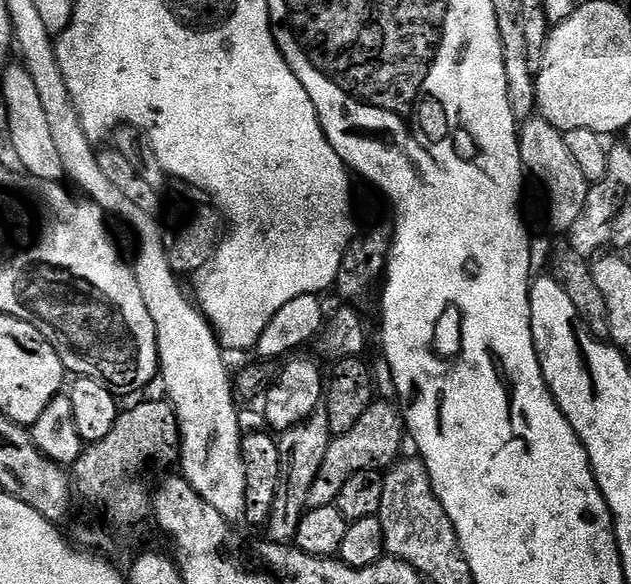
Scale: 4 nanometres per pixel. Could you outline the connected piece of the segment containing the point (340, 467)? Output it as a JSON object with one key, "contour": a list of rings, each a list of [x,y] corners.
{"contour":[[[373,400],[370,407],[362,414],[362,419],[346,431],[346,435],[332,438],[326,451],[326,459],[322,459],[322,467],[314,479],[314,487],[310,487],[308,509],[317,509],[336,504],[342,487],[350,480],[350,475],[358,475],[358,471],[367,469],[387,470],[396,464],[401,456],[400,448],[406,445],[406,426],[401,410],[396,410],[388,401]]]}

